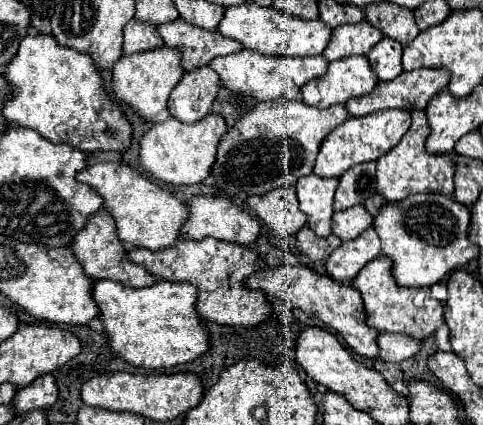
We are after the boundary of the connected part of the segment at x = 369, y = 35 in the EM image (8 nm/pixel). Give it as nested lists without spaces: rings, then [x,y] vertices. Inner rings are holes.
[[[367,22],[337,26],[331,34],[331,42],[323,56],[327,60],[347,58],[351,54],[369,54],[369,50],[383,38],[383,34]]]

